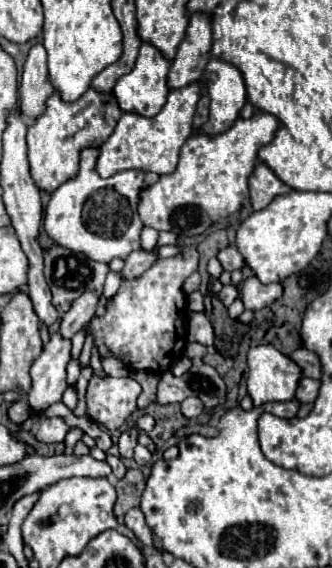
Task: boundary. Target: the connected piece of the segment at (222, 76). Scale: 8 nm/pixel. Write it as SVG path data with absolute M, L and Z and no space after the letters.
M211 57L203 79L211 99L211 115L209 121L201 127L201 133L223 133L233 125L247 101L243 75L235 65L219 57Z

